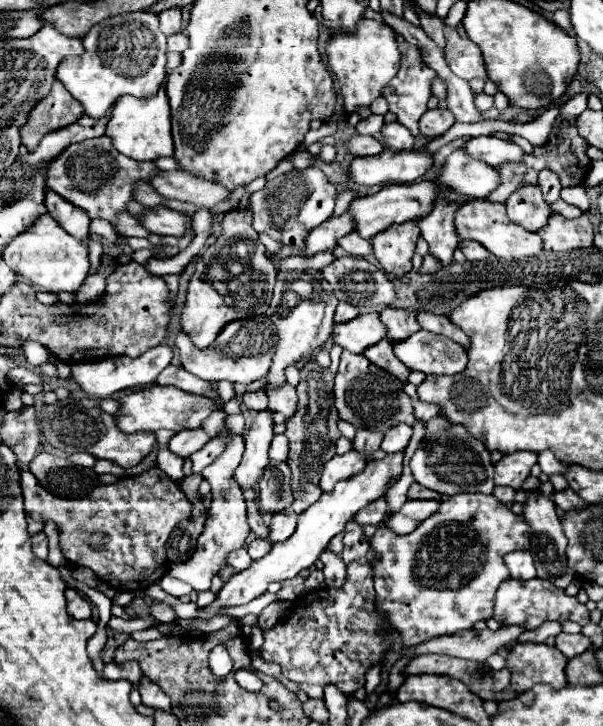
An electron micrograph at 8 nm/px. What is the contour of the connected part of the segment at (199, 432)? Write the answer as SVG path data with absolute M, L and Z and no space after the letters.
M199 427L193 431L179 431L167 445L167 449L183 459L191 457L191 453L199 451L209 441L209 435Z

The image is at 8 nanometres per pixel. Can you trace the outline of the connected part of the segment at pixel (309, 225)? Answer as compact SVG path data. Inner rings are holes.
M309 167L305 171L289 171L267 181L265 189L251 195L249 207L253 209L253 229L301 251L301 247L305 247L305 235L309 235L313 227L317 227L333 215L335 197L337 187L327 179L327 175L321 169Z

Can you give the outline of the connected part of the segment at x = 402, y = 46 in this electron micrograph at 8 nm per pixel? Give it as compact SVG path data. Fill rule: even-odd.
M397 35L397 43L399 43L399 53L401 53L401 67L399 73L385 85L385 91L381 91L381 95L387 99L389 103L389 111L393 111L397 115L397 121L401 125L405 125L415 137L419 135L419 119L427 111L427 103L431 93L431 83L437 77L437 73L423 63L421 59L421 51L417 51L417 47L413 47L411 43L405 43L405 39L401 39L401 35Z

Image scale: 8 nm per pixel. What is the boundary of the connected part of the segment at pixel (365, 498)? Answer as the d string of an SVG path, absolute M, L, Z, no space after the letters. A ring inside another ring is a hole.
M393 453L393 455L387 455L385 459L381 461L369 461L367 467L349 477L349 479L343 479L339 481L333 491L329 493L323 493L319 497L317 503L313 503L307 511L303 511L297 519L297 531L287 539L287 541L281 541L281 543L275 543L271 553L267 553L263 559L259 561L253 561L253 565L241 573L235 573L227 583L225 587L221 589L221 593L217 595L215 603L211 603L209 607L201 609L201 617L203 619L209 619L213 615L219 613L221 607L229 607L229 605L243 605L243 603L249 603L251 599L259 597L263 591L267 591L267 585L273 583L273 581L287 581L287 579L293 579L301 569L309 569L317 559L319 555L327 549L329 541L341 533L347 525L347 521L351 521L363 507L367 507L369 503L373 503L375 499L379 497L385 497L387 489L399 481L401 473L403 473L403 457L405 453Z

